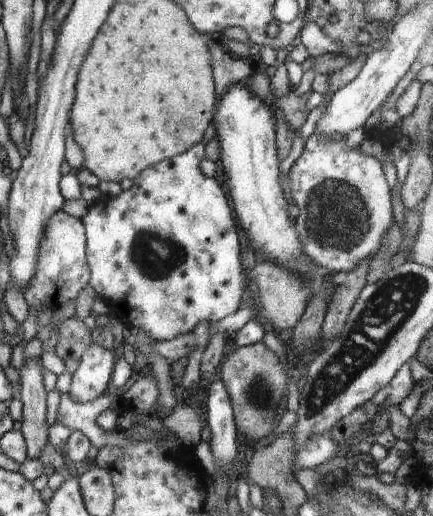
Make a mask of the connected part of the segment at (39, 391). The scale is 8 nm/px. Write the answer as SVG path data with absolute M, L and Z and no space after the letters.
M40 358L25 360L19 371L21 382L22 426L21 436L27 443L27 460L39 460L41 452L48 444L46 414L46 391L41 376Z

